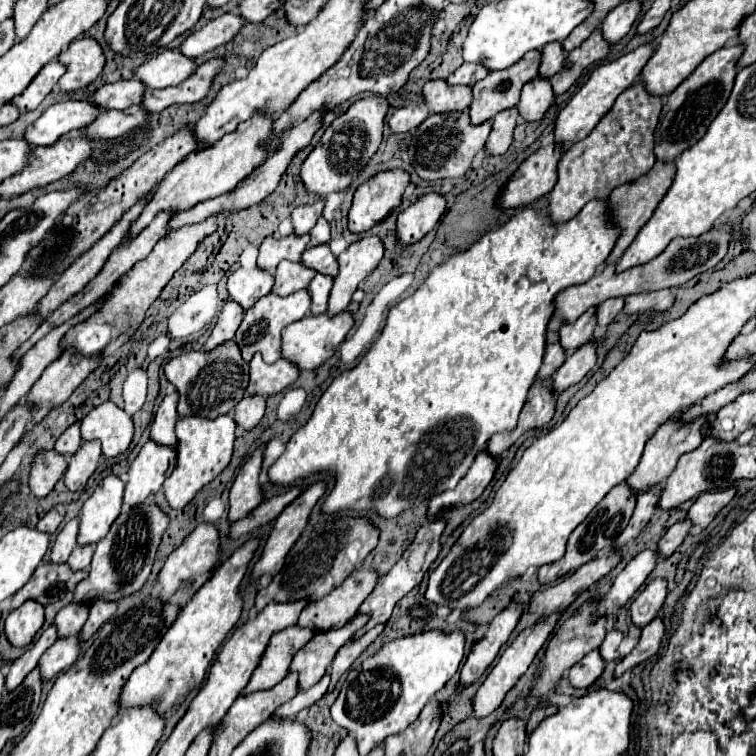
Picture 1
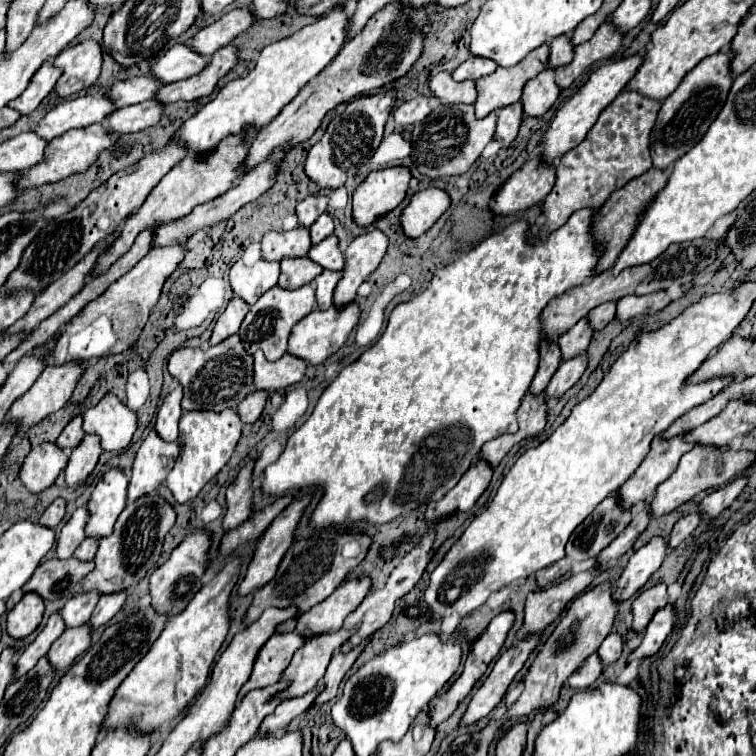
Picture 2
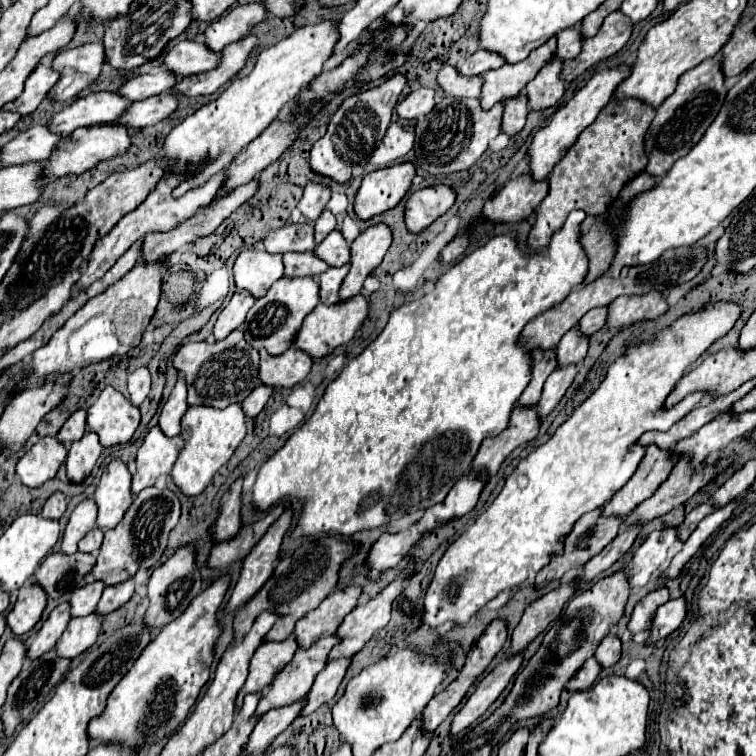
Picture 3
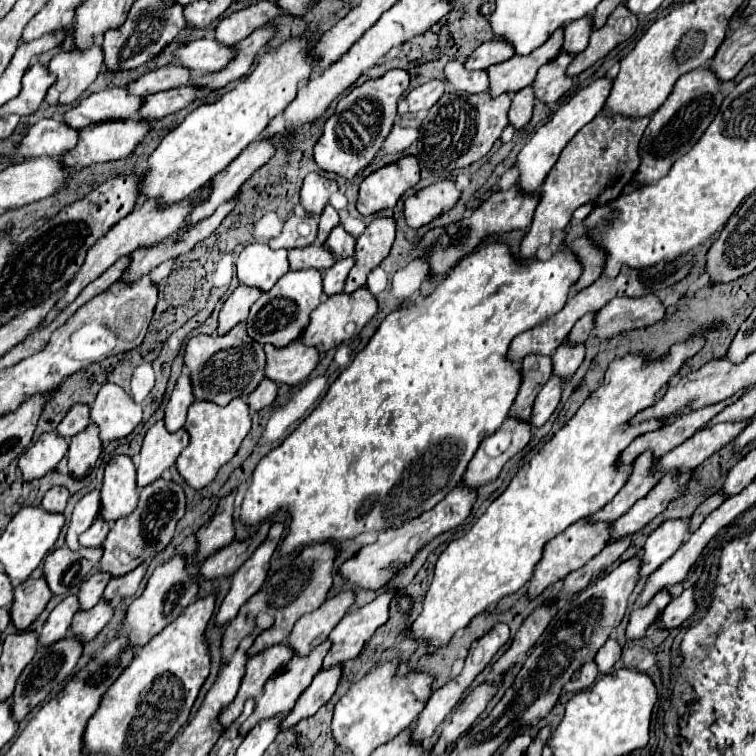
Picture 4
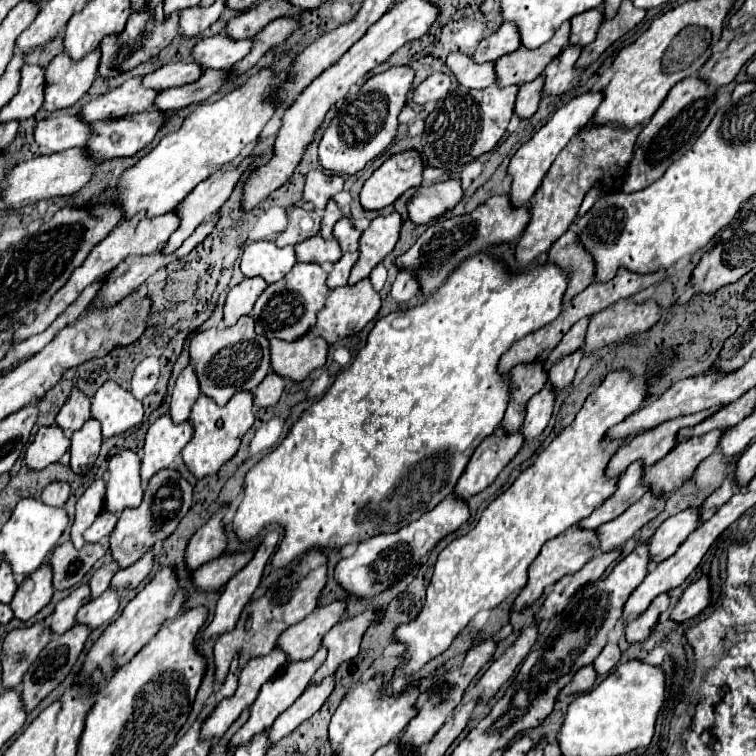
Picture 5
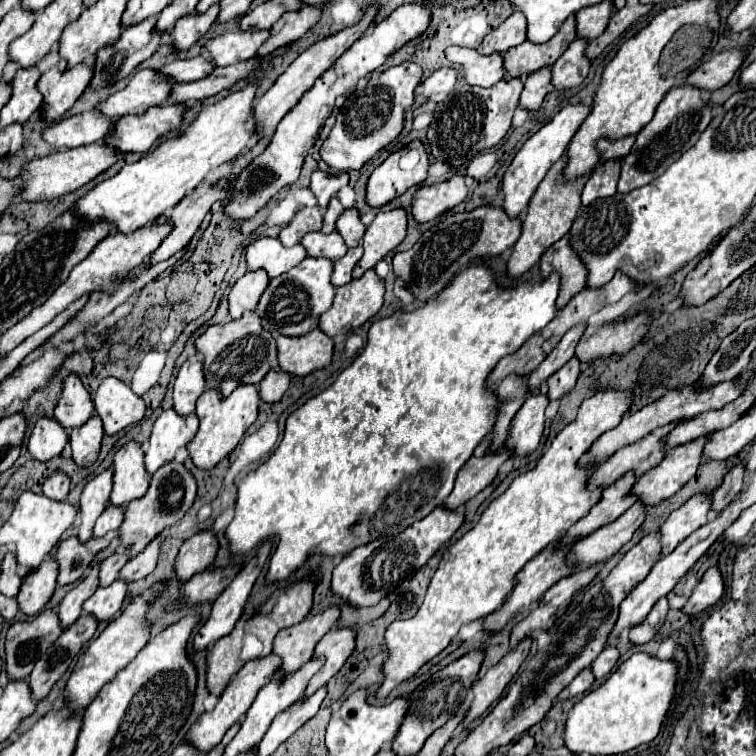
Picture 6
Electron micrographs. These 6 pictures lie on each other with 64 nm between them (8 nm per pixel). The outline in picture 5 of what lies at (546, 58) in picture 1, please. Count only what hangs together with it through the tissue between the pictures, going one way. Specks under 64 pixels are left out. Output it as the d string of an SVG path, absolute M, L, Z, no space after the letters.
M602 8L596 10L588 10L588 14L578 14L576 18L572 18L572 36L570 36L570 44L578 44L578 46L586 46L588 42L592 42L598 34L598 26L604 22L604 12Z

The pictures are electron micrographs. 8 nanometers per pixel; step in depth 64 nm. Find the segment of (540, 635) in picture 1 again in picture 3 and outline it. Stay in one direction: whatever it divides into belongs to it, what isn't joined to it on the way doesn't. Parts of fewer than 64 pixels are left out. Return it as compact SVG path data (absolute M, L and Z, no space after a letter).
M514 656L510 660L500 662L478 686L476 690L470 694L470 698L466 700L466 704L460 708L460 712L454 714L454 720L450 724L450 736L460 734L462 730L466 730L474 720L478 720L488 706L500 696L500 692L506 688L506 684L510 682L510 678L518 672L522 662L522 656Z

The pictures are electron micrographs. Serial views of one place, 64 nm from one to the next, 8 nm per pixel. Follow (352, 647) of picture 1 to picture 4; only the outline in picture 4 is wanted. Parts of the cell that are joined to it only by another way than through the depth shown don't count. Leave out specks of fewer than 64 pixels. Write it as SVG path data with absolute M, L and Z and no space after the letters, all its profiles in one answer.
M340 664L338 666L332 666L330 670L318 672L314 676L312 684L298 698L296 706L282 718L280 732L296 726L304 718L310 718L312 714L316 714L318 708L324 706L332 698L332 694L336 692L336 686L338 686L338 680L340 680L340 672L342 672L342 666Z

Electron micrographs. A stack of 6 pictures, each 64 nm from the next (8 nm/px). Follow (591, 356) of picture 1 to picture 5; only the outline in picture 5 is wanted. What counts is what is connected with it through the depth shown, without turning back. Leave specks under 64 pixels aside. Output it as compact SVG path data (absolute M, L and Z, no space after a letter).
M546 384L538 394L534 394L530 398L530 402L526 406L524 422L520 426L520 432L524 434L524 440L528 440L528 442L536 440L544 432L544 428L546 428L550 416L552 416L554 398L556 398L556 394L554 394L550 384Z

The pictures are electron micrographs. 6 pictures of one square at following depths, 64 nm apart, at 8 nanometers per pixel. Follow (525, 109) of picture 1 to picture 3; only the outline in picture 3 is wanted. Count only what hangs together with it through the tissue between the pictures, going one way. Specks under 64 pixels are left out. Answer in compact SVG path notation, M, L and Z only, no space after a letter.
M548 62L548 66L544 66L544 70L540 70L540 74L536 74L536 78L532 82L528 82L526 86L526 94L528 94L528 104L530 110L540 110L540 108L548 108L554 106L562 94L566 92L568 84L562 82L560 78L560 70L562 70L564 62Z

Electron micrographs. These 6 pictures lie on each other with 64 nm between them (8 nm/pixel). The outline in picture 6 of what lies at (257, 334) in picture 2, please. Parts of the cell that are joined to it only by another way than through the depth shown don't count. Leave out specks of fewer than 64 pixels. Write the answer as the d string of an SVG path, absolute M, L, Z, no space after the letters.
M308 256L298 266L288 270L288 274L272 278L256 308L256 312L262 318L262 326L274 336L300 336L314 330L318 326L320 314L324 314L332 306L336 296L336 288L332 286L332 270L334 262L330 258Z

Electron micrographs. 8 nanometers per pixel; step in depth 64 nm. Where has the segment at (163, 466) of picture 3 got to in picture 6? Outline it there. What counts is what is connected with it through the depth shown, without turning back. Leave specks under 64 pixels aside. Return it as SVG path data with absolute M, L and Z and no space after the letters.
M166 410L162 412L162 416L156 420L150 442L146 446L146 468L148 474L156 472L164 462L170 462L176 452L186 446L198 430L198 418L196 414L188 414L184 418L180 418L180 414L176 414L176 410Z

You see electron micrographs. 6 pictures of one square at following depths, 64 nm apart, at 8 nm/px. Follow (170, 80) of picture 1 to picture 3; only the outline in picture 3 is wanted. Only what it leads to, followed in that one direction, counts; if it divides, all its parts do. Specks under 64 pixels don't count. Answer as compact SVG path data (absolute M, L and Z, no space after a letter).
M184 40L184 42L178 42L166 54L164 64L178 76L200 74L200 72L208 72L220 64L220 52L208 50L208 46L204 46L204 42Z

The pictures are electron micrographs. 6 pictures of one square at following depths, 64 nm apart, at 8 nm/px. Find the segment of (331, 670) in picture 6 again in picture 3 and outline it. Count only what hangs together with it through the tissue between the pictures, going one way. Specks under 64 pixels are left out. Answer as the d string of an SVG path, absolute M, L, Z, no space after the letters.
M412 566L400 574L390 586L386 586L376 598L368 600L366 604L356 606L338 626L336 630L336 638L338 644L330 650L328 658L352 658L354 654L358 654L364 644L372 638L372 634L380 628L384 628L390 620L390 608L394 598L402 592L402 582L404 578L410 574Z

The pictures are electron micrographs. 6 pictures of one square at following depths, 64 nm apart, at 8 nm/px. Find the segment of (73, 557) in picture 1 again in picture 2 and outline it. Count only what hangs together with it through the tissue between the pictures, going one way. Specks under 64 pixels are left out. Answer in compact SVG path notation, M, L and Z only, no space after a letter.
M86 538L86 540L76 548L74 556L80 558L80 560L92 560L94 554L96 554L96 550L98 550L98 538Z

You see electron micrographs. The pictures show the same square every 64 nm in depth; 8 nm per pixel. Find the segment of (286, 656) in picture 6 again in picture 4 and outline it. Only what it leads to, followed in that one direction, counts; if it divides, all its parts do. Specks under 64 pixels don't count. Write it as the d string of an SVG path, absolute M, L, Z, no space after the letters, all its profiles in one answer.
M342 592L324 602L318 610L304 614L292 628L290 636L284 640L294 654L308 656L320 642L324 642L330 630L344 618L344 614L354 604L354 592Z

